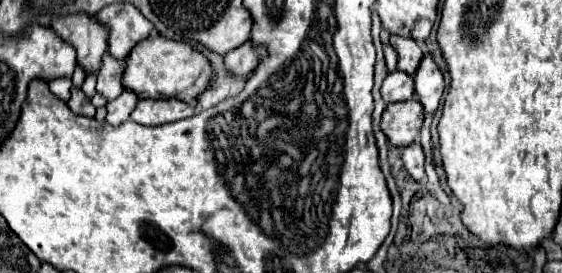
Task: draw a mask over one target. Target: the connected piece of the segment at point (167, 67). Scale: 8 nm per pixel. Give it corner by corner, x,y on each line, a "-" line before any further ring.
148,37
140,41
130,55
126,57
126,67
124,67
124,77
122,85
124,89
130,89
138,95
138,99
160,99
160,97
176,97
180,101
194,101
206,87
212,77
212,69
208,59
194,51
188,43
182,41
172,41
166,37

